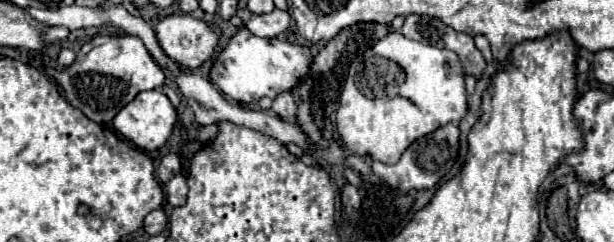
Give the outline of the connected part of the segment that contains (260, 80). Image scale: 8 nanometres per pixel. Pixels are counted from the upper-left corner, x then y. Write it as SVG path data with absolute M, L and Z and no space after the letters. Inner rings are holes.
M239 27L237 33L229 39L227 47L223 47L217 59L211 65L209 77L225 97L249 105L249 101L257 101L261 97L275 99L281 91L293 89L301 79L307 77L313 55L303 45L293 45L279 39L263 39L251 35L247 27Z

